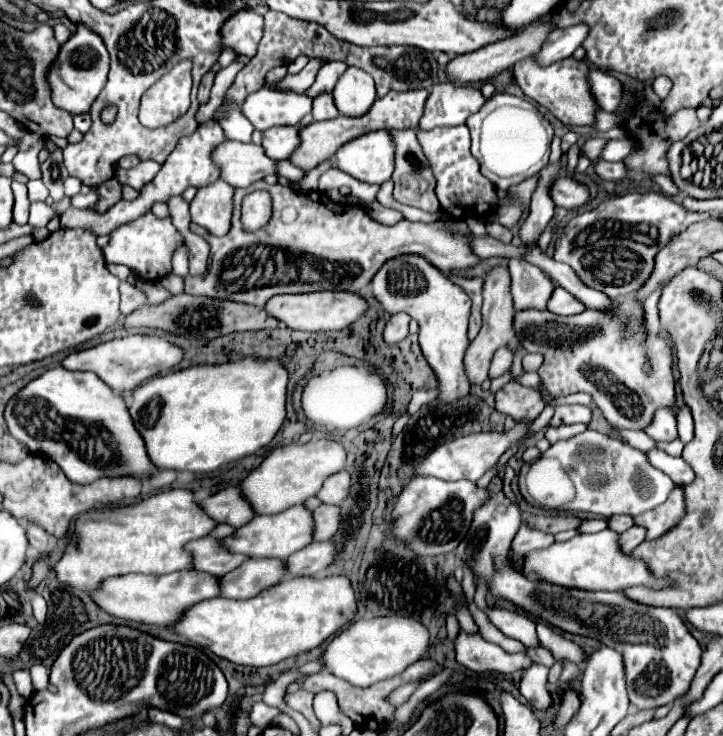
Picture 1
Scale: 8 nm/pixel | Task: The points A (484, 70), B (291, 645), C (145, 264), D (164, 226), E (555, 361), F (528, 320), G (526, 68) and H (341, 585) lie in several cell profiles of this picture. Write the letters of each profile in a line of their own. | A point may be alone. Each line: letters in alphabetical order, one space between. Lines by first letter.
A
B H
C D
E F
G

